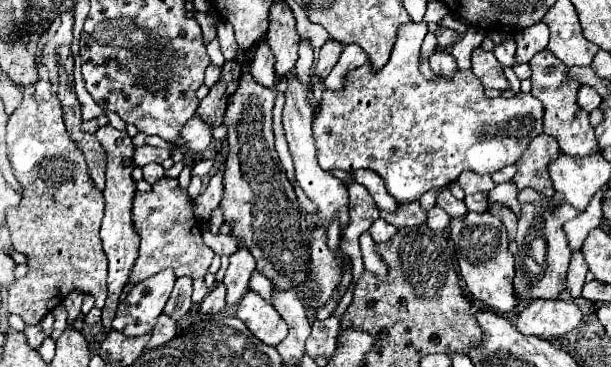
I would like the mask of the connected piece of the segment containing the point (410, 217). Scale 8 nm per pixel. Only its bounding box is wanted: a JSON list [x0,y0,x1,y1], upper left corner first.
[381,202,427,228]

